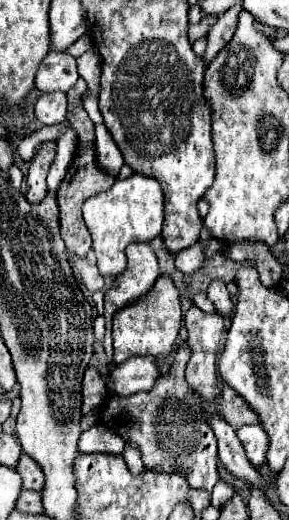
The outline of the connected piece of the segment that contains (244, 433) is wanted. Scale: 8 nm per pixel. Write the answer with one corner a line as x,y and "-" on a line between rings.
244,425
236,433
238,433
238,439
244,443
244,449
246,449
250,463
254,463
256,467
266,463
270,439
268,439
264,427
262,425

